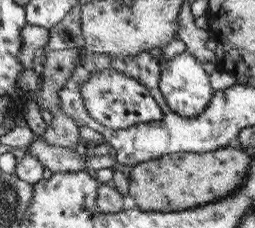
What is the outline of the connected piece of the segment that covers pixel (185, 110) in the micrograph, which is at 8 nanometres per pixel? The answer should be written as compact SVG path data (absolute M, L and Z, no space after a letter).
M188 52L175 54L159 71L158 89L170 111L193 118L203 113L212 96L209 74Z

